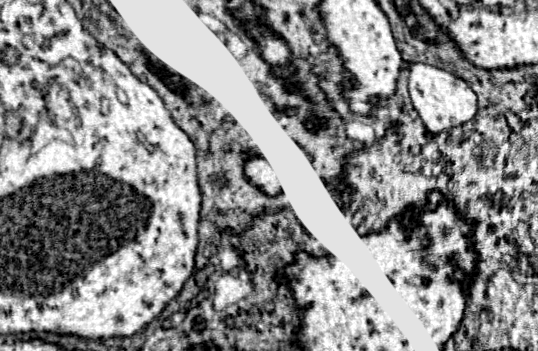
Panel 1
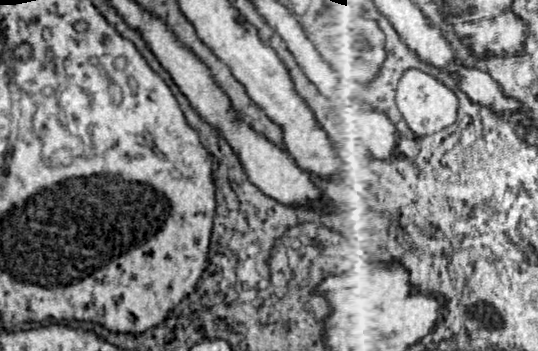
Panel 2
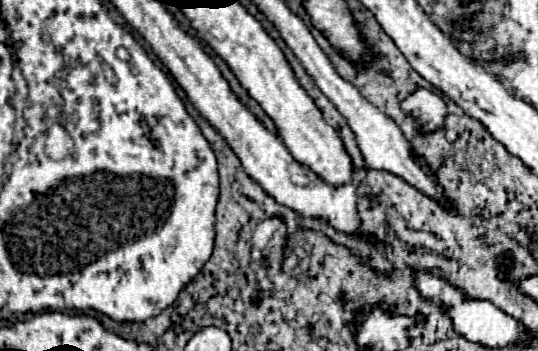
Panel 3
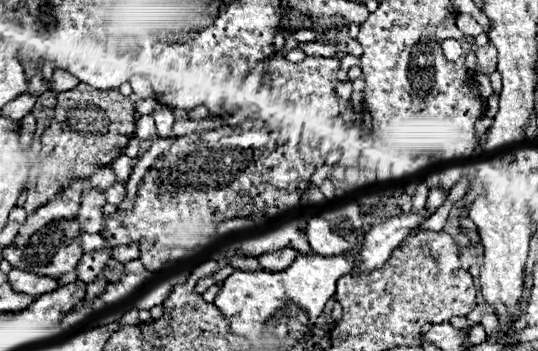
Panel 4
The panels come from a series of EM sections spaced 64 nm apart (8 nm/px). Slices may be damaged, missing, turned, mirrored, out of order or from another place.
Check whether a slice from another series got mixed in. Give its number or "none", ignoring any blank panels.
4

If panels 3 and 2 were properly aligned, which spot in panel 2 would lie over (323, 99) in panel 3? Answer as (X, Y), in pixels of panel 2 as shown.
(326, 106)

